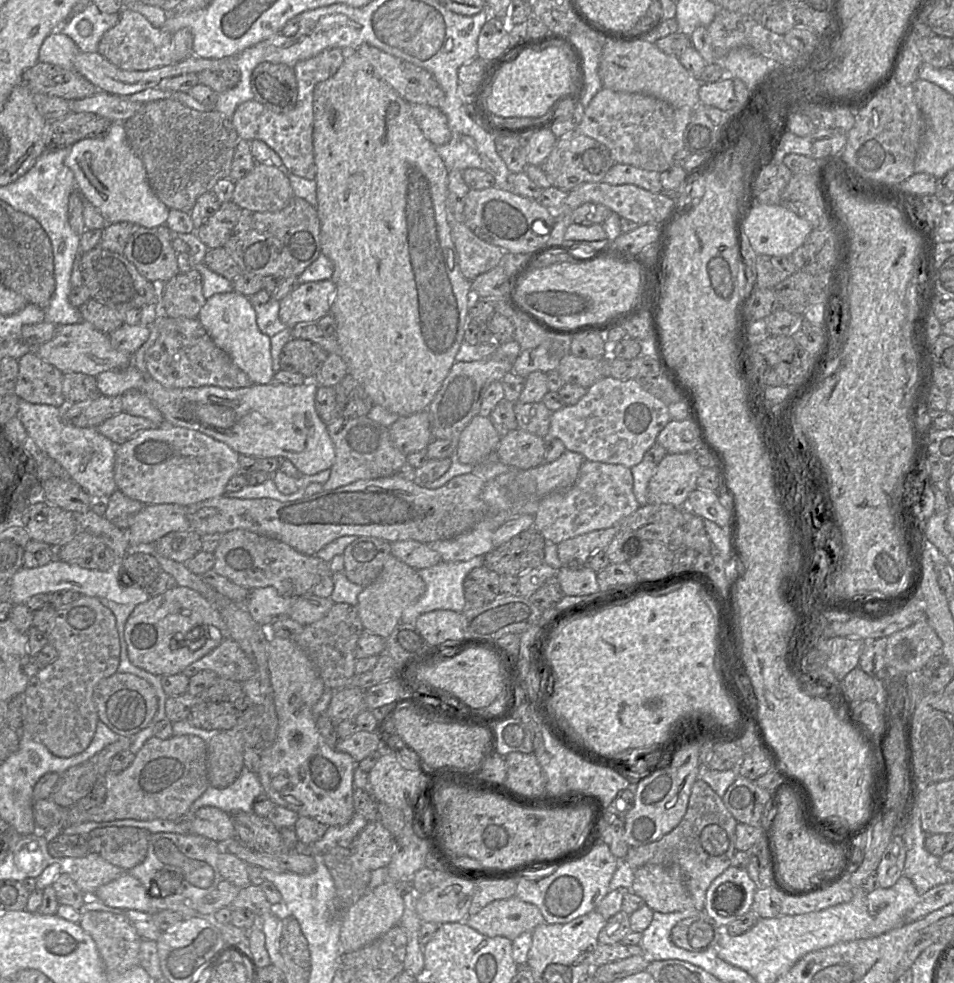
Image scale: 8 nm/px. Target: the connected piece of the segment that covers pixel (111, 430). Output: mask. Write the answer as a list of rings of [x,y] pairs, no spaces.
[[[121,412],[98,425],[96,428],[100,434],[110,439],[115,445],[126,442],[134,435],[146,429],[154,429],[164,424],[156,424],[153,421]]]

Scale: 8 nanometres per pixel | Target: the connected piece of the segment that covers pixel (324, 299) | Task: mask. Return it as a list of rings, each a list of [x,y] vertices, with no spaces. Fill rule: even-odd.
[[[331,279],[302,283],[279,301],[279,319],[289,329],[316,324],[330,313],[334,293],[335,284]]]

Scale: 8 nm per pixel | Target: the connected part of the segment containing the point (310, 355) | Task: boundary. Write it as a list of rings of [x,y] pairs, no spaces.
[[[291,338],[282,348],[280,367],[285,371],[299,373],[306,380],[313,380],[322,369],[328,354],[310,340]]]

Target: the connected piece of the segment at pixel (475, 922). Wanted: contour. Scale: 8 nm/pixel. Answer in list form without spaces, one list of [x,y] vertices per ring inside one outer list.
[[[516,896],[495,900],[465,919],[466,925],[482,935],[509,940],[524,932],[532,932],[543,922],[543,916],[536,906]]]

